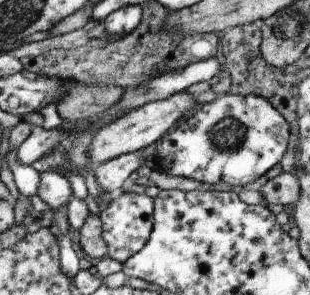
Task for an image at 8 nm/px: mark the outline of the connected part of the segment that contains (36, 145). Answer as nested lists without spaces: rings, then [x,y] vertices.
[[[30,124],[32,132],[20,146],[16,149],[16,160],[20,164],[32,165],[34,160],[45,156],[58,141],[66,138],[66,132],[60,132],[59,129],[44,130],[40,126]]]

